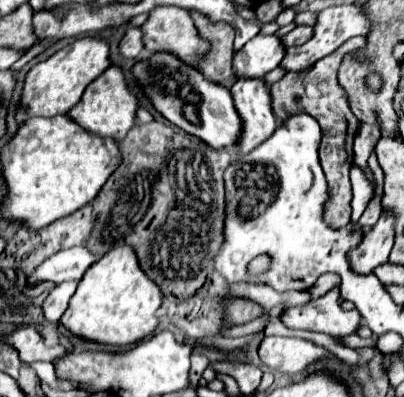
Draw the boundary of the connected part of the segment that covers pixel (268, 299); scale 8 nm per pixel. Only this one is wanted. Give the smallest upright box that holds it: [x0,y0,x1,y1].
[230,284,310,310]

